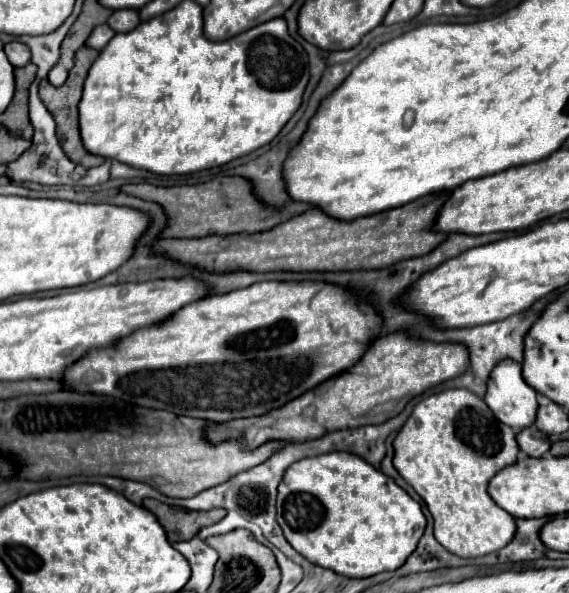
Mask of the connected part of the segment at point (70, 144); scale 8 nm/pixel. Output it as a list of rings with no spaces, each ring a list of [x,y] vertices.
[[[88,46],[80,48],[80,52],[76,52],[76,58],[74,58],[74,68],[68,76],[68,82],[64,82],[60,88],[54,88],[48,80],[42,80],[40,82],[40,98],[44,102],[44,106],[50,110],[50,114],[54,116],[56,120],[56,126],[58,126],[58,138],[60,138],[60,144],[64,146],[64,152],[68,154],[68,158],[72,158],[76,164],[82,164],[84,168],[92,168],[92,166],[98,166],[104,162],[104,158],[100,156],[94,156],[90,154],[84,144],[82,144],[82,138],[80,138],[80,132],[78,132],[78,102],[80,102],[80,96],[82,96],[82,84],[86,80],[86,74],[94,62],[94,58],[98,56],[98,50],[92,50]]]

